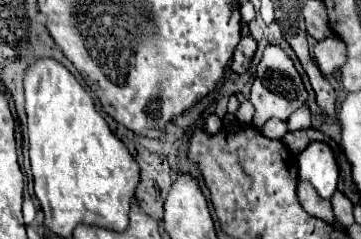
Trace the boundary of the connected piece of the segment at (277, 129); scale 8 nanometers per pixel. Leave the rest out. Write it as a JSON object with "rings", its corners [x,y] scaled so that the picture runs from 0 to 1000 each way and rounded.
{"rings":[[[745,498],[745,506],[729,523],[723,556],[729,556],[734,573],[751,573],[751,582],[778,582],[778,573],[795,556],[795,531],[789,531],[789,515],[773,506],[773,498]]]}

